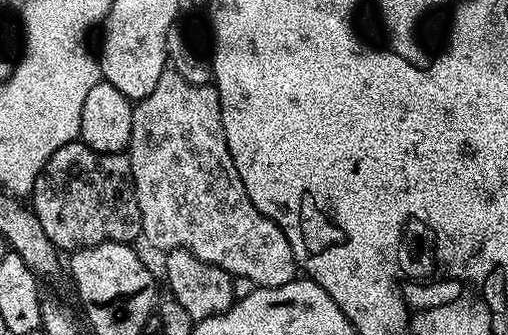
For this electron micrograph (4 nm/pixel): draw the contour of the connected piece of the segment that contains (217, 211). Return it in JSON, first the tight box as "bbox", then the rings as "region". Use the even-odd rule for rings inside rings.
{"bbox":[126,69,298,287],"region":[[[167,69],[158,78],[158,85],[155,85],[150,94],[133,106],[132,115],[133,131],[130,133],[126,154],[134,177],[138,209],[142,213],[143,242],[146,241],[150,246],[157,247],[160,253],[167,253],[181,247],[190,253],[194,253],[194,257],[202,257],[202,261],[210,261],[210,265],[218,265],[222,269],[226,269],[232,276],[250,277],[250,280],[254,281],[257,287],[281,287],[297,278],[298,268],[294,249],[290,249],[290,241],[286,241],[286,233],[282,233],[279,225],[270,221],[270,217],[266,217],[253,205],[246,193],[246,185],[242,185],[242,177],[238,177],[238,169],[234,169],[234,161],[230,157],[230,149],[226,145],[226,133],[222,129],[222,109],[215,86],[191,84],[190,81],[183,79],[179,70]]]}

